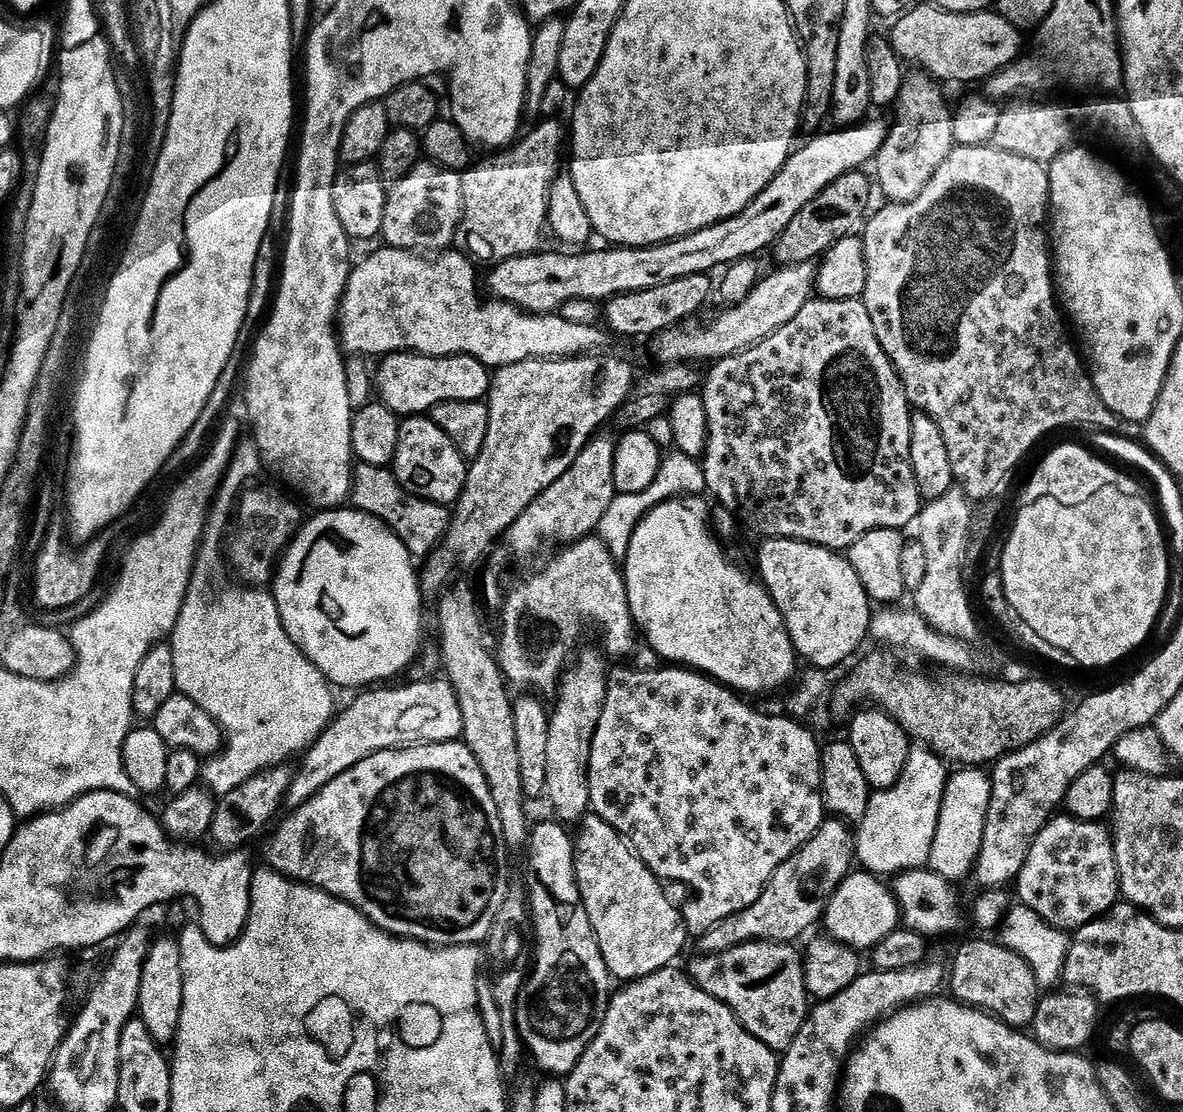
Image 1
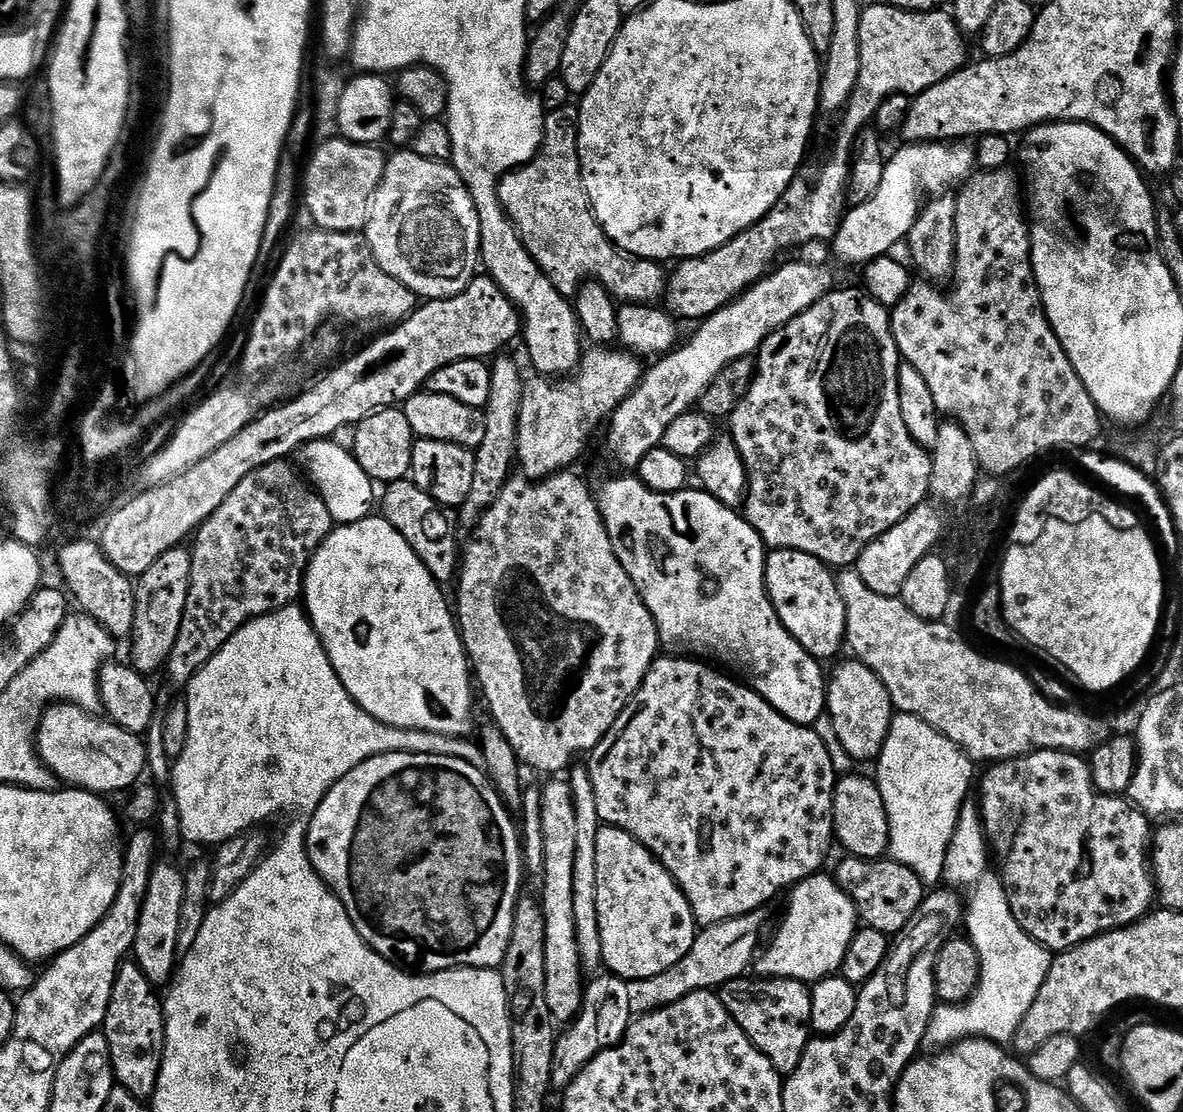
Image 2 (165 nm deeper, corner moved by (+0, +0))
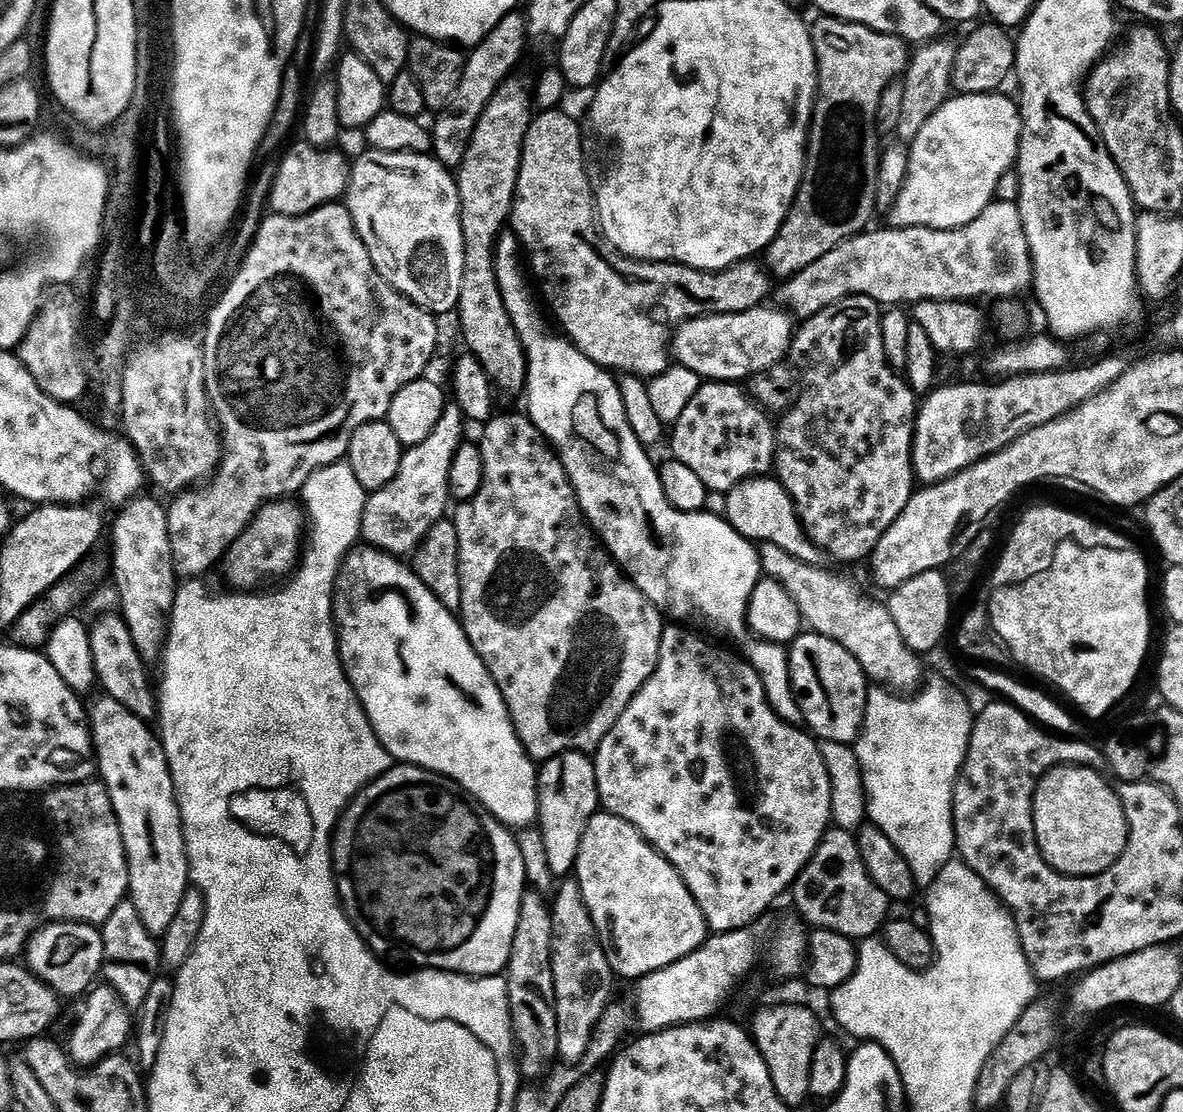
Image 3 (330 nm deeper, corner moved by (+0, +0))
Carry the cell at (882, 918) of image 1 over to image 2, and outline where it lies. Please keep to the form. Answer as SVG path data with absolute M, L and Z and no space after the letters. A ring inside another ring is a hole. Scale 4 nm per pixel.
M817 874L814 876L807 876L805 880L801 880L799 884L795 885L787 893L788 896L788 909L784 912L784 917L780 920L780 929L772 936L772 941L767 941L766 947L759 953L758 959L755 961L754 968L761 977L776 977L778 979L790 979L790 980L799 980L803 982L815 982L818 980L824 980L828 976L837 975L843 969L844 966L844 955L846 950L850 946L850 942L855 938L858 931L858 913L856 910L856 904L853 902L847 894L840 889L840 885L836 883L835 879L831 875L824 876L825 874Z

